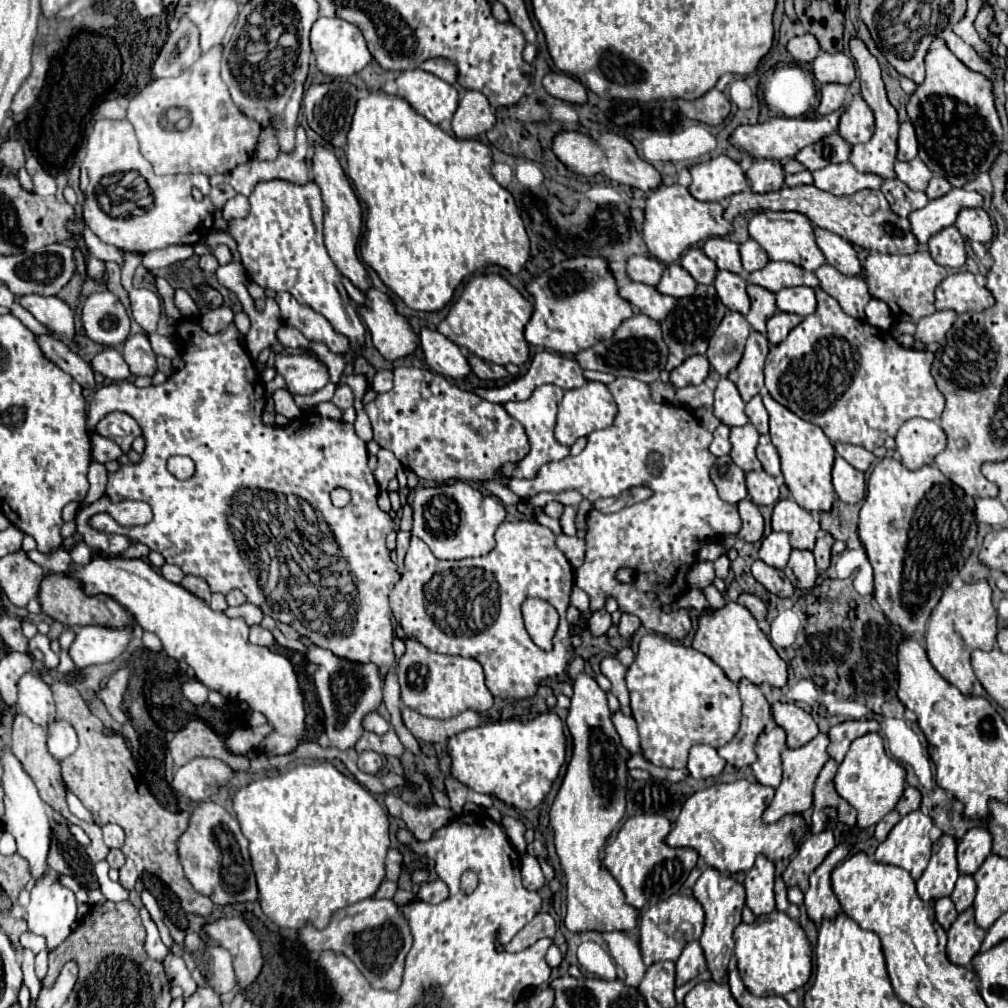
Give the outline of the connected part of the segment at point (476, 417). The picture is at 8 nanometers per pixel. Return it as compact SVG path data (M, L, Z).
M399 366L393 370L395 386L385 392L377 394L369 404L365 404L365 412L371 420L375 442L381 448L391 450L403 468L415 472L423 480L431 480L437 484L449 480L465 480L485 484L495 480L503 486L509 484L511 476L501 474L505 464L519 464L529 454L529 438L525 428L511 418L501 404L493 404L473 392L461 390L455 382L449 382L445 376L425 370L425 368L407 368Z

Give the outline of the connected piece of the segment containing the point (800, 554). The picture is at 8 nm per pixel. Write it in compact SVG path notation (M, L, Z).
M793 550L787 568L783 570L785 576L791 580L791 584L799 590L809 590L815 586L817 580L817 568L813 554L809 550Z

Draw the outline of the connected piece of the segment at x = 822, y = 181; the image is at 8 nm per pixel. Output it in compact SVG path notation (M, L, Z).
M851 162L843 164L829 164L821 170L811 172L813 184L819 190L831 192L835 196L851 196L865 188L881 188L883 180L875 174L861 174L855 170Z

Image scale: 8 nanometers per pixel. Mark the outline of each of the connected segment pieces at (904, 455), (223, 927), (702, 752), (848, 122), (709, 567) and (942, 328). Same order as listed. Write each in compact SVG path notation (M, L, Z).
M911 418L907 420L897 436L897 452L901 456L903 466L909 470L917 470L925 464L931 464L933 458L945 450L947 438L939 422L925 420L925 418Z
M219 918L215 922L205 924L203 930L219 946L231 952L237 978L241 980L241 992L245 994L247 986L255 982L263 968L261 946L253 930L241 918Z
M697 744L689 750L689 772L693 778L701 780L701 778L711 778L711 776L719 776L725 768L725 760L717 754L717 750L713 746L707 744Z
M853 96L853 100L847 106L847 112L841 116L839 122L839 134L851 144L869 142L873 136L873 112L867 106L867 102L861 96Z
M697 562L689 572L687 572L687 584L691 588L703 590L705 586L709 586L715 578L715 570L713 570L713 562Z
M941 310L931 316L925 316L925 318L921 318L921 322L917 322L915 338L923 340L925 344L941 342L941 338L945 338L947 330L953 326L955 318L957 318L957 312L953 312L953 310Z

